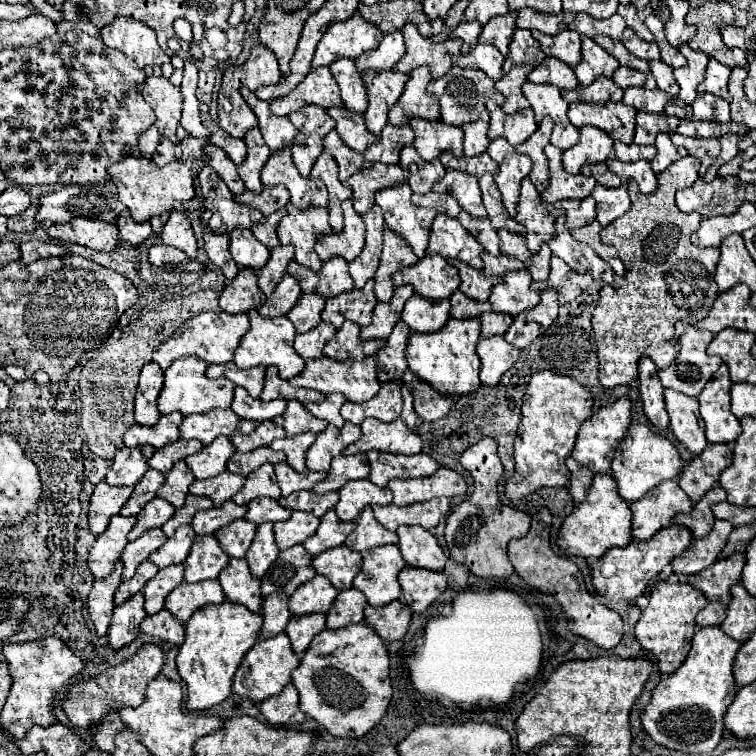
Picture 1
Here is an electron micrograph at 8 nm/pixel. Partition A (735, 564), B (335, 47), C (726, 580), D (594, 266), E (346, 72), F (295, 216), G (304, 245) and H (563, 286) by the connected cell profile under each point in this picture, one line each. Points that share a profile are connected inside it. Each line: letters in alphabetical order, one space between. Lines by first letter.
A C
B
D
E
F G
H

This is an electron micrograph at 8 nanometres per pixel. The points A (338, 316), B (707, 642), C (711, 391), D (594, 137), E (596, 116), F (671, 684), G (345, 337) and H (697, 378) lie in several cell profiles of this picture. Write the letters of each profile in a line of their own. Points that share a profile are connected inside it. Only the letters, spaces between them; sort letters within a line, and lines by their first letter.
A
B F
C
D
E
G
H

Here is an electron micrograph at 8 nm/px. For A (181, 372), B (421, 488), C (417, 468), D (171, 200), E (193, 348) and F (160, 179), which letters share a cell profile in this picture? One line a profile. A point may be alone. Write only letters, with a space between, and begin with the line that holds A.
A
B
C
D F
E

